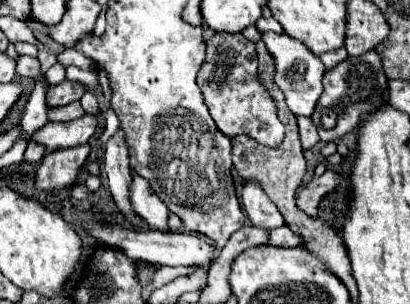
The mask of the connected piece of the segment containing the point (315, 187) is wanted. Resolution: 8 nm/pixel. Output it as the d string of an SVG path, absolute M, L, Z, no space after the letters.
M326 170L322 176L314 176L306 186L300 188L298 196L296 196L296 206L300 210L304 210L308 216L316 216L318 210L318 200L328 194L336 184L338 184L340 176L332 170Z

